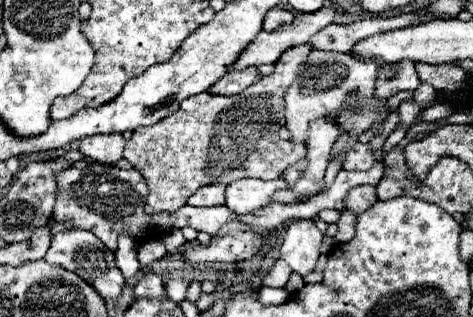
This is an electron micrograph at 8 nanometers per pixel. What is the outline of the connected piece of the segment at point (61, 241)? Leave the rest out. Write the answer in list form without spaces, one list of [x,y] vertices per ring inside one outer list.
[[[66,230],[66,232],[56,234],[52,238],[52,244],[50,244],[44,260],[50,264],[56,264],[56,266],[64,266],[70,272],[82,276],[104,300],[118,298],[126,286],[124,274],[116,266],[114,254],[102,244],[102,240],[98,240],[92,232],[86,232],[86,230]]]

